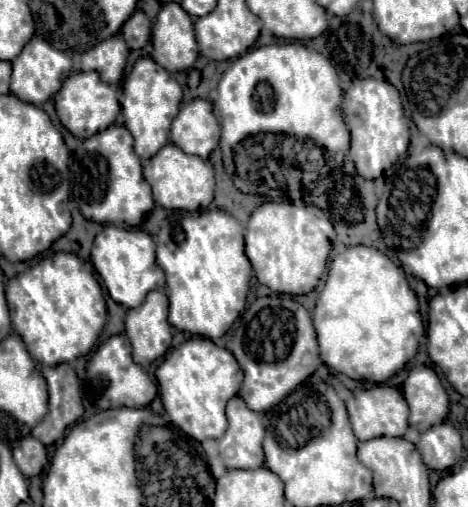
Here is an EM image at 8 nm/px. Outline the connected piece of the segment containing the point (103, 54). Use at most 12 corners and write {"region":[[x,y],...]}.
{"region":[[116,35],[82,55],[82,71],[104,83],[122,79],[128,45]]}

